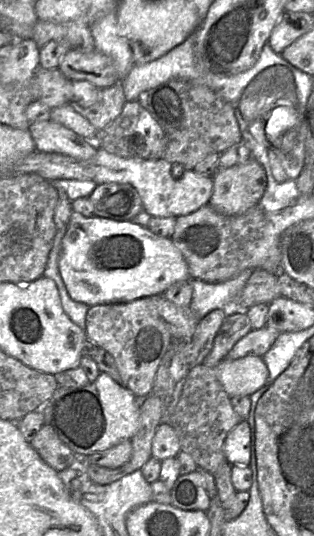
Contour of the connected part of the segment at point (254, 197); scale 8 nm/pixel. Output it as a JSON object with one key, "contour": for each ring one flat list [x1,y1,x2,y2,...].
{"contour":[[253,157,243,164,230,168,218,168,211,176,214,182,209,205,225,216,240,215,259,205,267,186,267,177,263,166]]}

